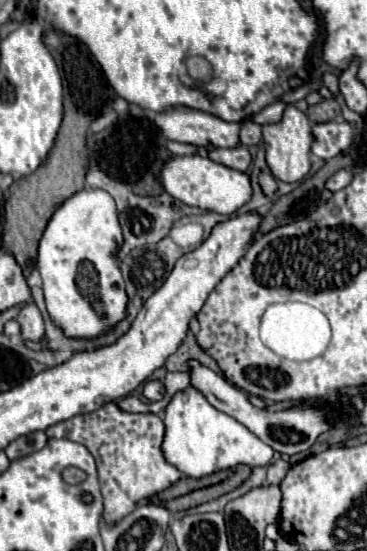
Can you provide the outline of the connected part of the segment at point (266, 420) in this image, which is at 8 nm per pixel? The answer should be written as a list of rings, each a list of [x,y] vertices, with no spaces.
[[[188,360],[188,368],[190,368],[190,384],[198,392],[202,392],[204,398],[214,408],[236,418],[240,424],[244,424],[248,430],[252,430],[262,442],[266,442],[270,448],[274,448],[280,454],[292,456],[292,454],[308,450],[316,442],[316,438],[332,426],[330,420],[326,418],[324,406],[306,406],[306,408],[290,408],[290,410],[280,410],[280,412],[268,412],[268,410],[252,406],[242,390],[236,390],[236,386],[232,386],[226,378],[222,378],[214,370],[202,366],[198,360]]]

